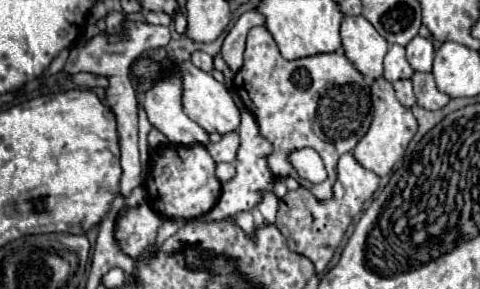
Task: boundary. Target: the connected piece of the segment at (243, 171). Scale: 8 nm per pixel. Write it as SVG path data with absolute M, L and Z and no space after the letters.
M247 109L241 113L241 125L239 125L237 133L241 137L241 145L239 145L237 157L235 157L237 175L229 183L223 185L221 201L205 215L205 219L217 219L219 221L223 217L235 217L237 213L255 207L261 199L263 189L273 189L273 177L271 177L271 171L267 169L267 155L273 149L271 149L271 143L265 137L259 137L259 129L255 125L255 119Z

